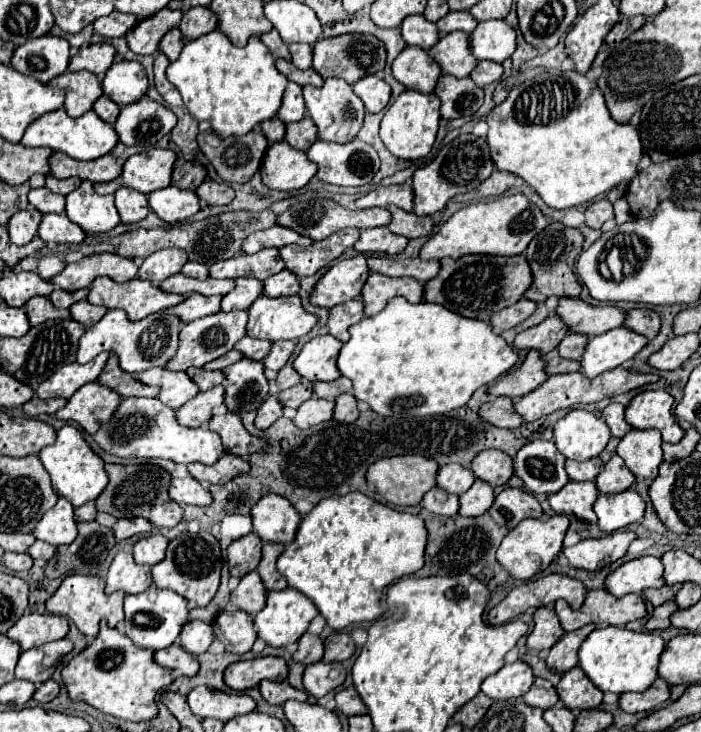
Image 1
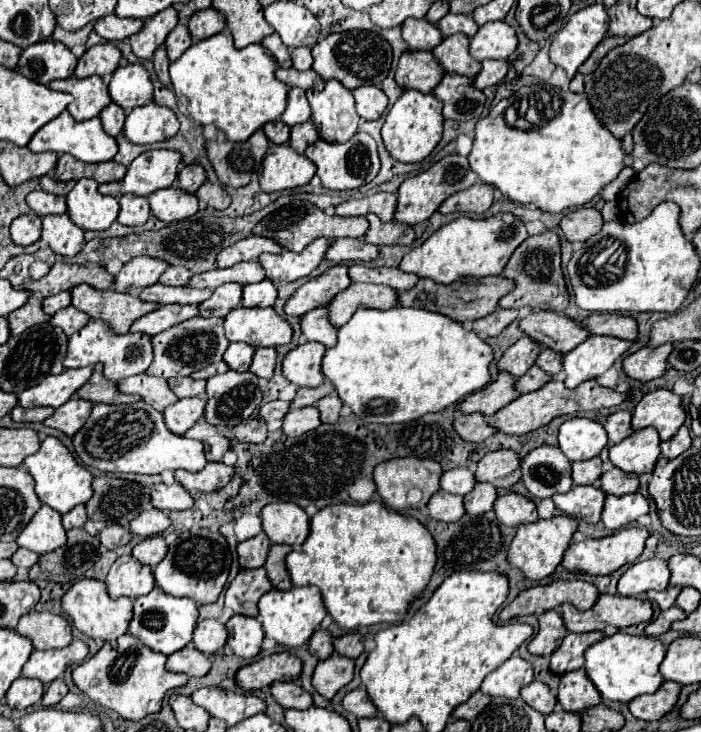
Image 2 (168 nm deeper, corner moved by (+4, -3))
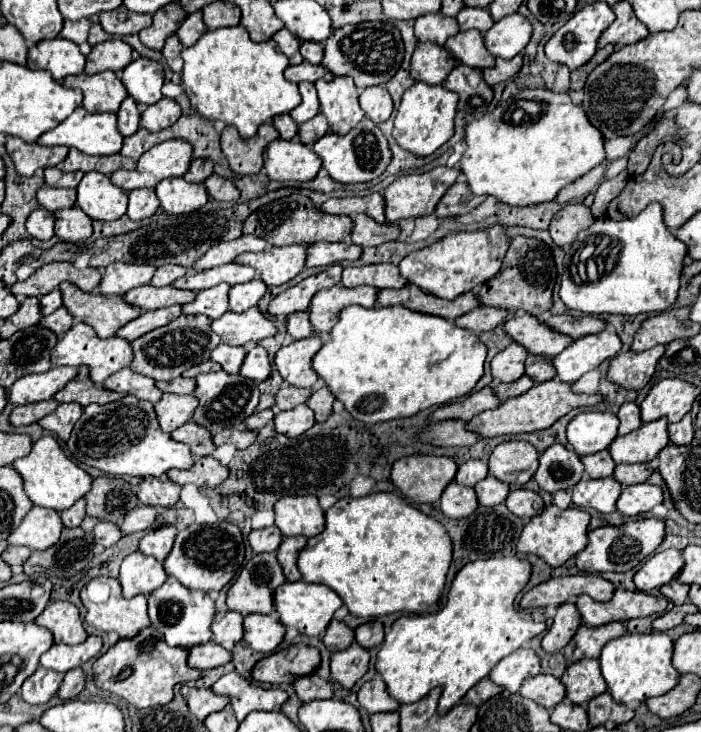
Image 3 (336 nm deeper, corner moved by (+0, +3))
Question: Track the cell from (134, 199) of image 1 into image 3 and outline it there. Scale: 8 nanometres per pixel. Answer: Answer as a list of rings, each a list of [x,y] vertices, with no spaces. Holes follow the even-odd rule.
[[[140,188],[140,190],[132,190],[128,194],[128,212],[126,216],[130,220],[144,220],[144,218],[150,218],[156,208],[158,208],[158,198],[154,194],[154,190],[148,190],[148,188]]]

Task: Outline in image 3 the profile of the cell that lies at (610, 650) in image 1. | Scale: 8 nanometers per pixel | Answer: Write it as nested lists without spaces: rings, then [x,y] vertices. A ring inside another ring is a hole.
[[[664,632],[624,634],[616,640],[610,640],[602,648],[600,668],[612,698],[630,708],[636,708],[646,698],[662,696],[676,686],[680,674],[674,670],[670,658],[672,658],[672,640]]]

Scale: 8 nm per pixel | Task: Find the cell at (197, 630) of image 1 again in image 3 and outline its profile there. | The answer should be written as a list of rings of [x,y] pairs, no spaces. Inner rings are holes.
[[[218,612],[212,622],[212,634],[216,644],[224,642],[240,642],[242,640],[242,614],[236,612]]]

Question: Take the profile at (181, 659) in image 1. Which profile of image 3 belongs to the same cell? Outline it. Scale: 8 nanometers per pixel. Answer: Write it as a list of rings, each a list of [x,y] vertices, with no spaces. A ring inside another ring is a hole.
[[[214,640],[200,644],[200,646],[192,646],[188,650],[188,666],[190,668],[198,668],[198,670],[210,670],[210,668],[218,668],[226,662],[232,660],[232,654],[226,652],[220,644],[216,644]]]

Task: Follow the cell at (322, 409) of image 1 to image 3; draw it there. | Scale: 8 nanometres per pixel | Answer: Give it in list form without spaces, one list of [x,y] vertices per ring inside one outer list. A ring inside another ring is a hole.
[[[298,404],[292,410],[278,412],[274,418],[274,426],[278,432],[282,432],[290,438],[300,436],[302,432],[306,432],[308,428],[314,426],[314,412],[306,404]]]

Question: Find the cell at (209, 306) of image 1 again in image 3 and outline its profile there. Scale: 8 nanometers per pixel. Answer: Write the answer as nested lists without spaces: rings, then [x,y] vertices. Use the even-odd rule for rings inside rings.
[[[178,304],[176,306],[168,306],[168,308],[158,308],[158,310],[152,310],[152,312],[144,312],[138,318],[134,318],[132,322],[128,322],[126,326],[122,326],[116,334],[126,338],[126,340],[136,340],[138,336],[144,336],[146,332],[150,332],[154,328],[166,326],[168,322],[172,322],[180,314],[182,312],[180,312]]]

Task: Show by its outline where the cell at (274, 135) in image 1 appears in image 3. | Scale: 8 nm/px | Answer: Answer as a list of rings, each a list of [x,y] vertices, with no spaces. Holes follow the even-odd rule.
[[[280,114],[274,118],[274,126],[280,132],[280,138],[292,140],[298,134],[298,124],[290,118],[290,114]]]

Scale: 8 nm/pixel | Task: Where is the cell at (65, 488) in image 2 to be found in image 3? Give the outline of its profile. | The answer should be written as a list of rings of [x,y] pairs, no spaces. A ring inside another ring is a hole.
[[[44,436],[40,440],[36,440],[32,446],[32,452],[28,456],[16,460],[12,466],[24,478],[26,496],[34,504],[44,506],[44,508],[54,508],[58,512],[70,508],[76,500],[80,500],[92,488],[92,476],[64,454],[62,446],[58,444],[58,440],[54,436]]]

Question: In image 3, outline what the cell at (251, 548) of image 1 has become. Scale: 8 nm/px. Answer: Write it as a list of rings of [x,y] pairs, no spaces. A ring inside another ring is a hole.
[[[276,526],[262,528],[262,530],[252,530],[250,536],[248,536],[248,542],[250,542],[254,554],[276,552],[280,542],[282,542],[282,534],[280,534],[280,530]]]

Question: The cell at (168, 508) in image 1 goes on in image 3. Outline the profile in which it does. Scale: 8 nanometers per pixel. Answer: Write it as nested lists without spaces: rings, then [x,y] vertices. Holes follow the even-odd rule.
[[[136,506],[134,510],[130,510],[120,526],[122,534],[132,534],[132,532],[140,532],[140,530],[150,530],[156,522],[156,510],[152,506]]]

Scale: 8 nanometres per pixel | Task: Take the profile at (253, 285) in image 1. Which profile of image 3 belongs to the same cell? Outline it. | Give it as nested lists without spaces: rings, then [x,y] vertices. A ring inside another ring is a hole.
[[[218,284],[214,288],[202,290],[194,302],[182,306],[182,314],[204,314],[216,320],[228,312],[228,292],[230,284]]]

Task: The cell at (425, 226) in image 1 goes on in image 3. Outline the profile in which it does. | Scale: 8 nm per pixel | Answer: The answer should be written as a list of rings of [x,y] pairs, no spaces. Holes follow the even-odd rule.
[[[356,214],[354,216],[354,230],[352,230],[352,242],[366,248],[366,246],[380,246],[384,242],[398,240],[402,228],[396,224],[376,224],[372,216]]]

